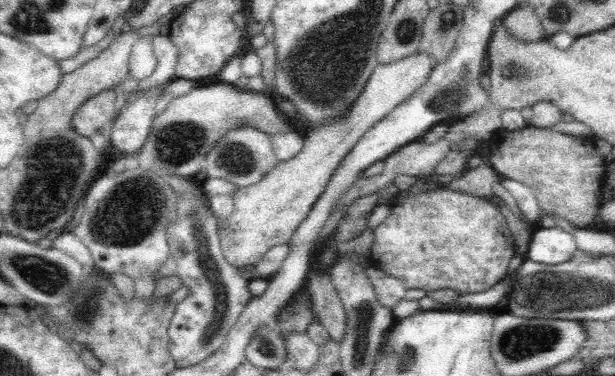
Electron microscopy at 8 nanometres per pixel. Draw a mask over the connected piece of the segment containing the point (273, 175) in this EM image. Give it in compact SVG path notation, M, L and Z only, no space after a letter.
M416 51L387 64L378 62L364 89L342 119L308 130L299 155L279 162L259 183L234 192L232 215L217 218L219 241L226 261L236 269L254 265L270 247L287 243L314 202L324 193L340 162L364 134L426 83L432 69L432 58L428 52Z

